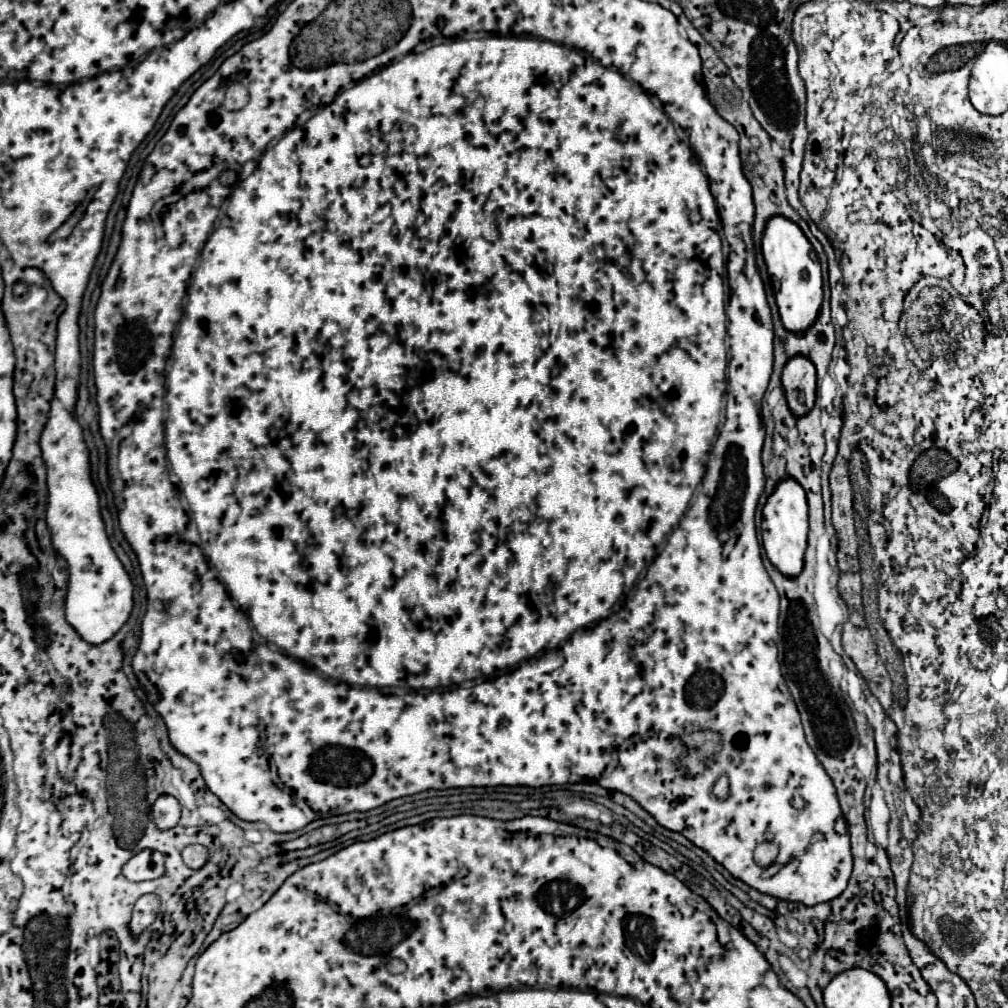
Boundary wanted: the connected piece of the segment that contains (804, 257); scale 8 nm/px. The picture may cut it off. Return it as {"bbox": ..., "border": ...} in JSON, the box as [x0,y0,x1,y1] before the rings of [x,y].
{"bbox":[763,217,823,333],"border":[[[771,217],[765,225],[763,233],[763,257],[769,269],[769,275],[779,281],[775,291],[777,307],[785,329],[801,333],[819,315],[821,301],[823,301],[823,279],[821,279],[821,265],[817,259],[811,257],[811,243],[801,231],[801,227],[787,217]]]}

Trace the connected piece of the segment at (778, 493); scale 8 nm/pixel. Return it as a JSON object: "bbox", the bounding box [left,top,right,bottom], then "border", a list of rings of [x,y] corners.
{"bbox":[763,479,807,577],"border":[[[783,479],[767,497],[763,507],[763,547],[769,561],[787,577],[795,577],[803,569],[803,553],[807,547],[807,497],[795,479]]]}

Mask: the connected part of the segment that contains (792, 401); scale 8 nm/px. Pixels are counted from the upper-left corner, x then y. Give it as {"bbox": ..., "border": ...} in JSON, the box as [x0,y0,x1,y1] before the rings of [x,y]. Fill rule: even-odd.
{"bbox":[783,355,815,417],"border":[[[805,355],[791,357],[783,367],[783,391],[791,411],[801,417],[815,403],[815,365]]]}

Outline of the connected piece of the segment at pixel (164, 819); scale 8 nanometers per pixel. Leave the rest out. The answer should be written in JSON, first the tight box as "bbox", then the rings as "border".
{"bbox":[153,795,181,829],"border":[[[161,795],[153,803],[153,821],[155,821],[157,829],[171,829],[171,827],[175,827],[179,823],[179,817],[181,817],[181,807],[179,807],[175,797]]]}

